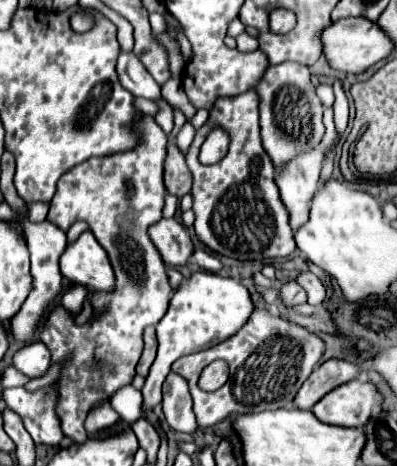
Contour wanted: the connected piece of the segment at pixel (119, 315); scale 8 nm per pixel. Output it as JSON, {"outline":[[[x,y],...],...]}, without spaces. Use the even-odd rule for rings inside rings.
{"outline":[[[151,116],[143,120],[141,128],[143,128],[143,138],[135,150],[87,160],[71,168],[71,172],[63,174],[57,184],[57,192],[49,204],[51,208],[49,208],[47,218],[53,224],[57,224],[61,230],[67,230],[77,220],[83,220],[89,224],[97,242],[105,248],[111,260],[113,272],[115,272],[115,288],[111,292],[93,292],[89,300],[93,312],[85,324],[77,324],[75,322],[77,314],[69,312],[63,306],[57,306],[47,314],[47,318],[39,326],[41,342],[45,342],[47,348],[51,348],[51,356],[53,356],[51,364],[61,364],[61,374],[55,382],[55,386],[59,388],[59,404],[55,406],[55,412],[59,412],[63,434],[71,438],[75,444],[81,444],[89,438],[89,434],[85,434],[83,422],[87,414],[91,412],[91,408],[99,402],[111,400],[111,396],[119,388],[133,382],[137,374],[135,364],[139,362],[139,356],[143,350],[143,330],[147,326],[155,326],[165,316],[171,294],[173,294],[173,288],[169,286],[169,280],[165,274],[163,260],[147,236],[147,228],[161,218],[163,198],[167,194],[165,184],[163,184],[163,162],[165,162],[167,136],[155,124]]]}

